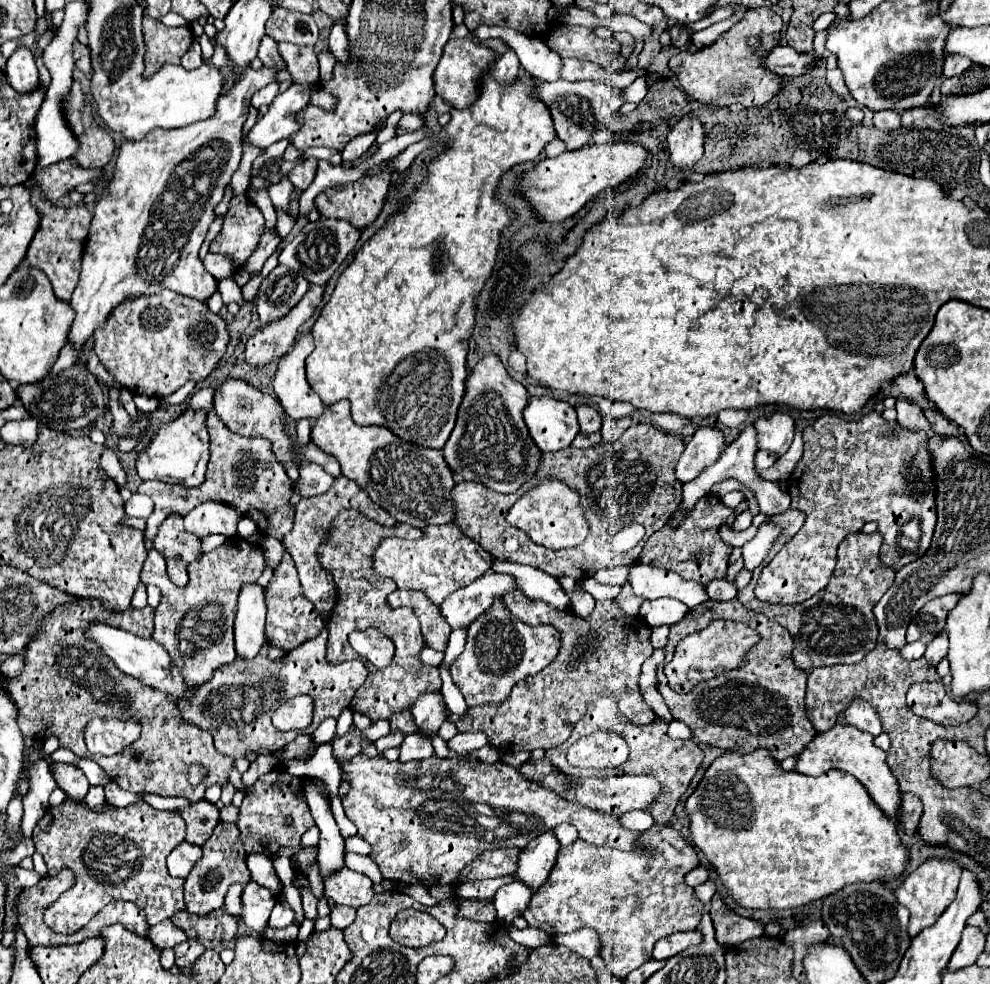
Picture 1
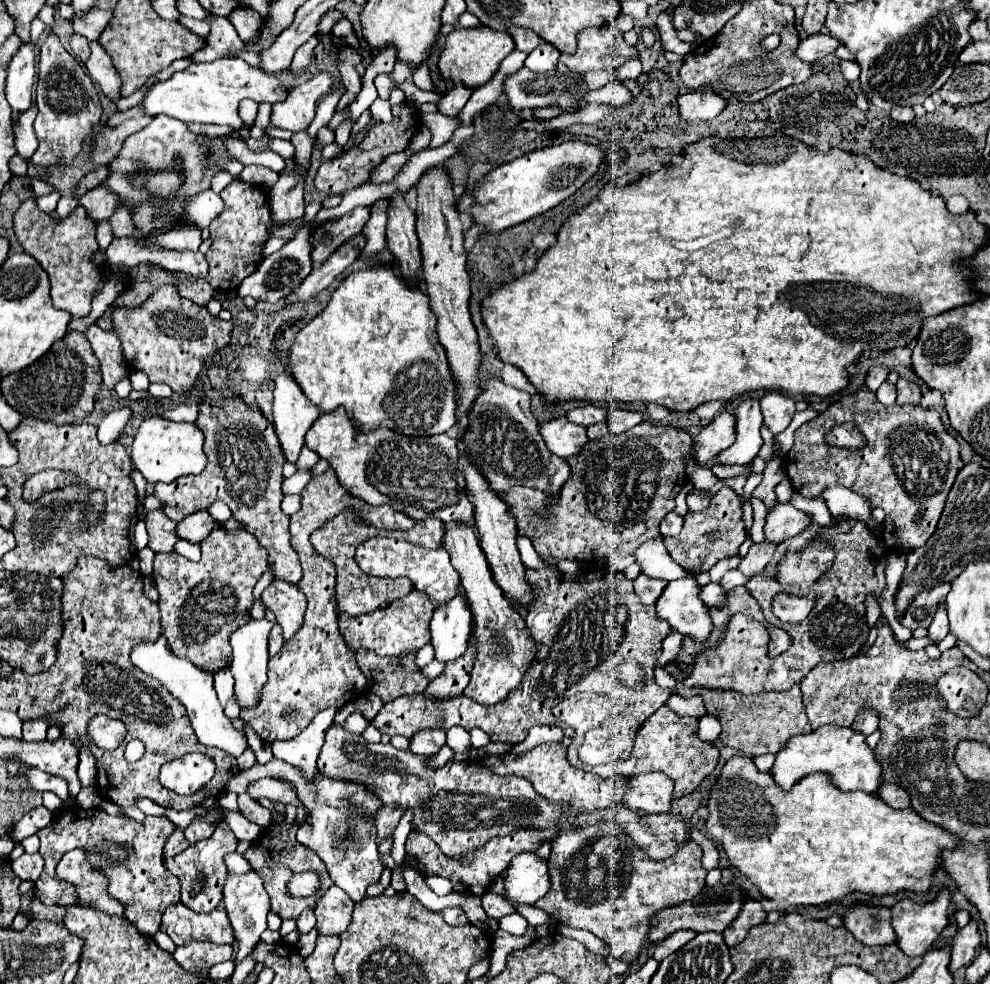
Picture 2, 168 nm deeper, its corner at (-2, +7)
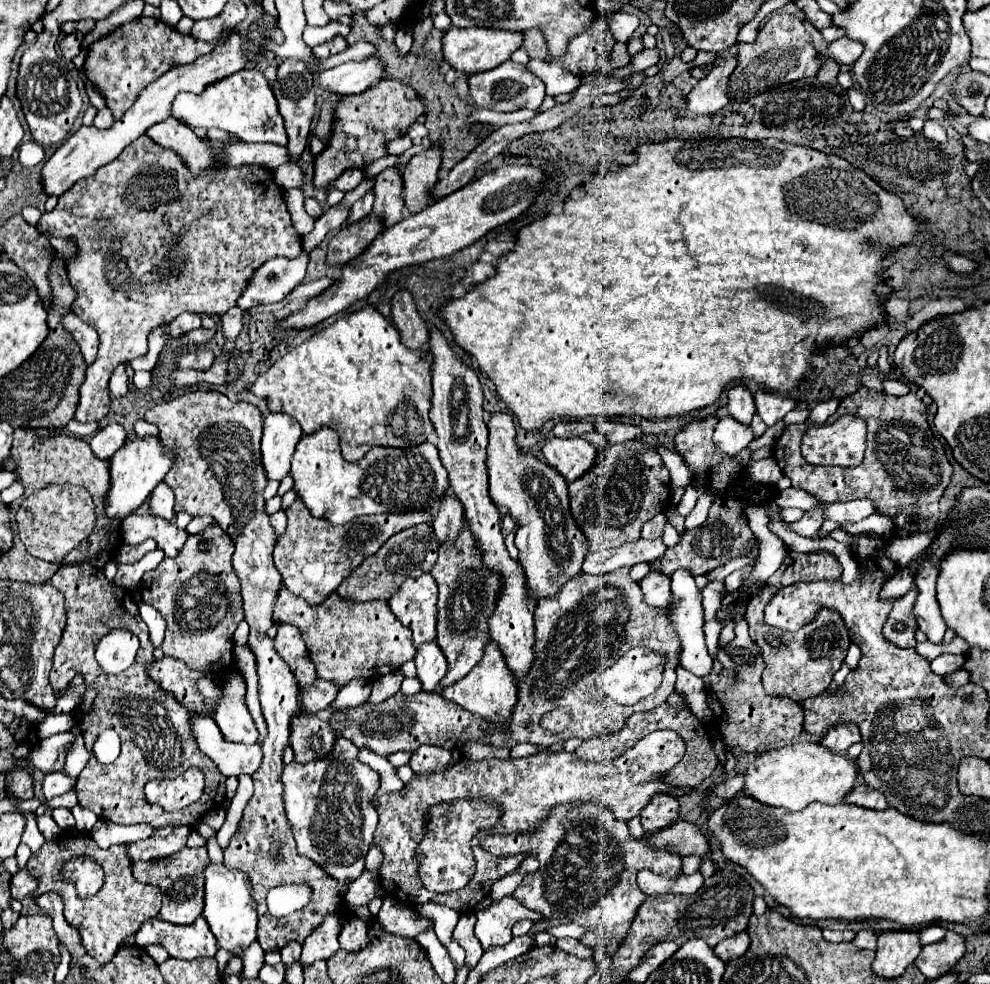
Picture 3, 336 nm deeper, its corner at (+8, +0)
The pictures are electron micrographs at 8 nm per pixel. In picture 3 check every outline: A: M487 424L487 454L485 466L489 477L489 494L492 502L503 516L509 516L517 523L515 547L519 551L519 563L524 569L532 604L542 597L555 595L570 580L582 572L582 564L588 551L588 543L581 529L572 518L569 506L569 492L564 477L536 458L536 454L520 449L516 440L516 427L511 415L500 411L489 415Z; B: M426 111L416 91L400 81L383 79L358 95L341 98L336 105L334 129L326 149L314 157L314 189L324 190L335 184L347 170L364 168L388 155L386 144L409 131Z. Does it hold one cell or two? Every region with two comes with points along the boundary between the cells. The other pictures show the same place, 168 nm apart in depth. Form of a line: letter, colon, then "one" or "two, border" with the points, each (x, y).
A: one
B: one

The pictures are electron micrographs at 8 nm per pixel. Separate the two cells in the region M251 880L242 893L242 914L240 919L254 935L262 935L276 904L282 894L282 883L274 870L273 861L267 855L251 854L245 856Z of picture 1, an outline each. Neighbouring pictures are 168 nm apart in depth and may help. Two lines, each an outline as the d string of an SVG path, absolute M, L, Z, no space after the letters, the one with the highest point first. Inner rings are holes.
M251 854L245 856L246 866L251 874L251 881L268 888L274 898L282 894L282 883L274 870L273 861L267 855Z
M250 880L244 886L240 919L253 930L254 935L262 935L262 929L268 923L276 901L277 898L274 898L272 892L268 888L258 885L258 883Z

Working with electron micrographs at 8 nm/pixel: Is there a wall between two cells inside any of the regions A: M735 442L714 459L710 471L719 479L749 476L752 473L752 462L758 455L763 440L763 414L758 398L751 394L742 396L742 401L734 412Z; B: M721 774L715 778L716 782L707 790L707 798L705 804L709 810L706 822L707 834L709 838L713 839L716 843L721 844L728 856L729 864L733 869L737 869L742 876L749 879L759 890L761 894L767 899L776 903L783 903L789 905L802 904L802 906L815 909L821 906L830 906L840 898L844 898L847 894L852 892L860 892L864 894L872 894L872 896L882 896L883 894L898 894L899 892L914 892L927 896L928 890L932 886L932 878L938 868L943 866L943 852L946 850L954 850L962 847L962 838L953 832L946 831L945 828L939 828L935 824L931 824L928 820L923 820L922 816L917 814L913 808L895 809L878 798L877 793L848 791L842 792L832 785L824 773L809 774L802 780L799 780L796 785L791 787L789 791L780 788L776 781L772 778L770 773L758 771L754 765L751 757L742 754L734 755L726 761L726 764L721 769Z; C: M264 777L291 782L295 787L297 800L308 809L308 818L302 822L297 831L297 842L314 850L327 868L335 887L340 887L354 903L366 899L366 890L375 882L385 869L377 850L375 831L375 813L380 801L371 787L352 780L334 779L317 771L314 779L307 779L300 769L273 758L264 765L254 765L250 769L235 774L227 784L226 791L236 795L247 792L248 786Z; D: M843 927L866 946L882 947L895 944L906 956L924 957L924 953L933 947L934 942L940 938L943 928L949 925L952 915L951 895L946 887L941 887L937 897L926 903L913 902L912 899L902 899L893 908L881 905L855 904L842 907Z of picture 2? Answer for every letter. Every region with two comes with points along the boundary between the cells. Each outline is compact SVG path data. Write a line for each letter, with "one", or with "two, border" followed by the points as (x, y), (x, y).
A: two, border (715, 463), (733, 463), (751, 463)
B: one
C: one
D: two, border (891, 908), (890, 925), (895, 942)

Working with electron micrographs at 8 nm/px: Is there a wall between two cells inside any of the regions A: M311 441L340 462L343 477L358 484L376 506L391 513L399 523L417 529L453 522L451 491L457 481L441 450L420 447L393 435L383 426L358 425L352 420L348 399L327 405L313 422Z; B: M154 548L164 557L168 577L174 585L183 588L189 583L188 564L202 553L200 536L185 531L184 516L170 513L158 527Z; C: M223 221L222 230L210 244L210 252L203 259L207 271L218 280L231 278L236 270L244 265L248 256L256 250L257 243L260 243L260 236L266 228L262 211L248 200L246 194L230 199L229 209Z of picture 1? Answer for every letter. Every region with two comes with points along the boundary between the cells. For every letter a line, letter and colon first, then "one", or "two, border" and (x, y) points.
A: one
B: one
C: two, border (210, 252), (222, 252), (237, 268)

